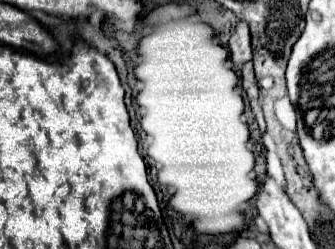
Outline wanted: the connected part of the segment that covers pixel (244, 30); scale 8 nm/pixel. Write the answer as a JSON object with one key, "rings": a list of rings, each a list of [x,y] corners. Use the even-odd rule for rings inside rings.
{"rings":[[[238,22],[230,36],[230,56],[234,64],[244,64],[252,60],[252,44],[250,44],[250,28],[246,22]]]}

